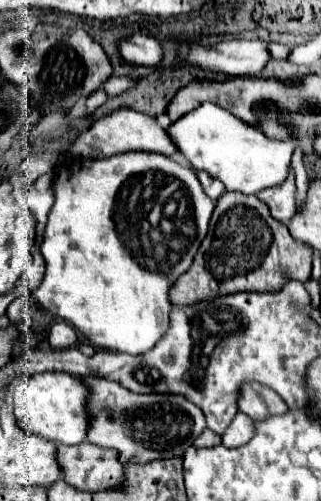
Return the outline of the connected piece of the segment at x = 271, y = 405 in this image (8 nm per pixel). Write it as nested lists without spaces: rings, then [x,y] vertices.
[[[244,381],[238,389],[238,411],[248,415],[250,419],[258,421],[262,417],[268,417],[270,413],[284,413],[286,409],[288,407],[282,397],[278,397],[278,393],[262,383]]]

